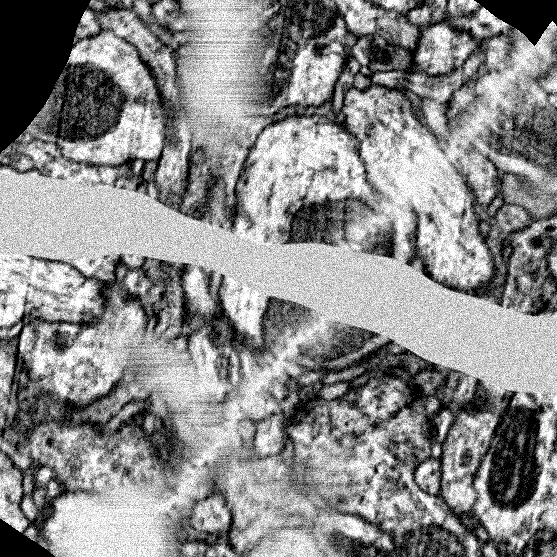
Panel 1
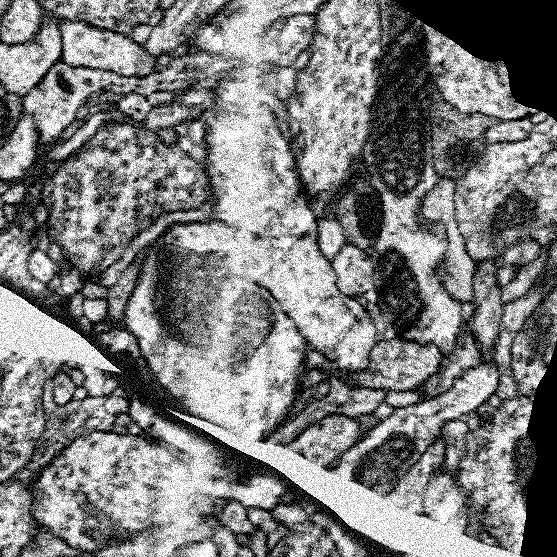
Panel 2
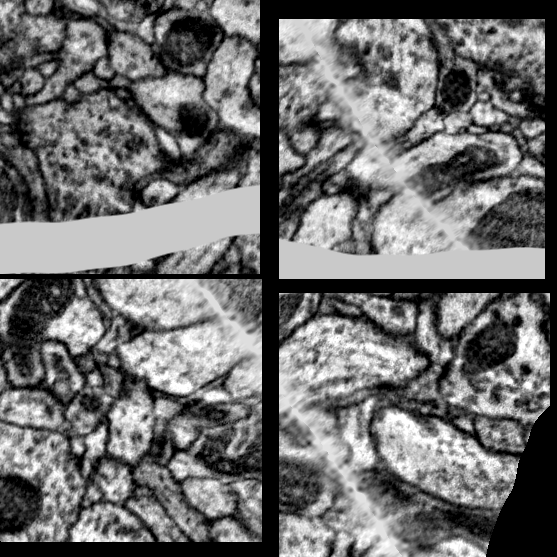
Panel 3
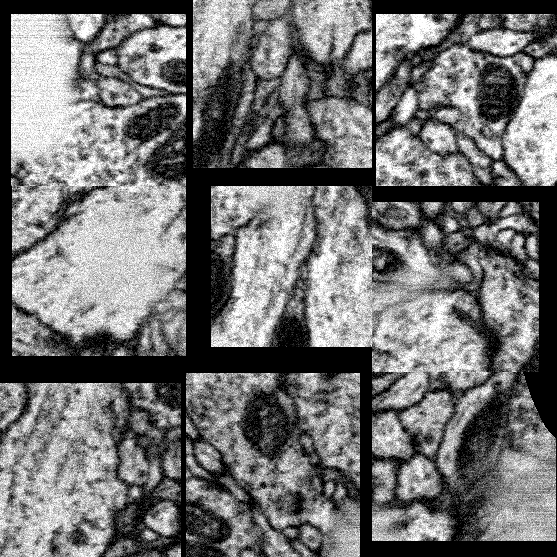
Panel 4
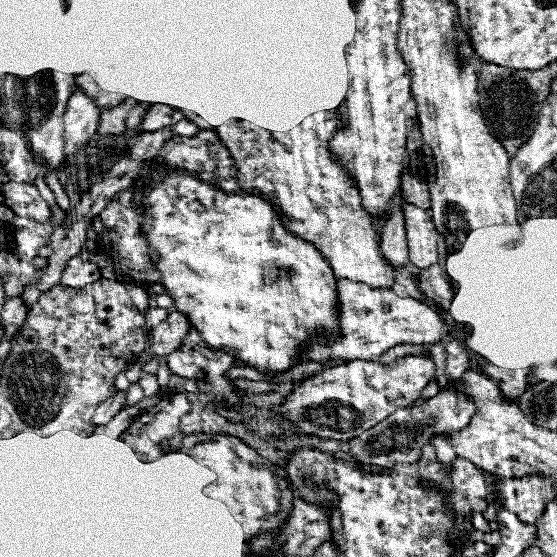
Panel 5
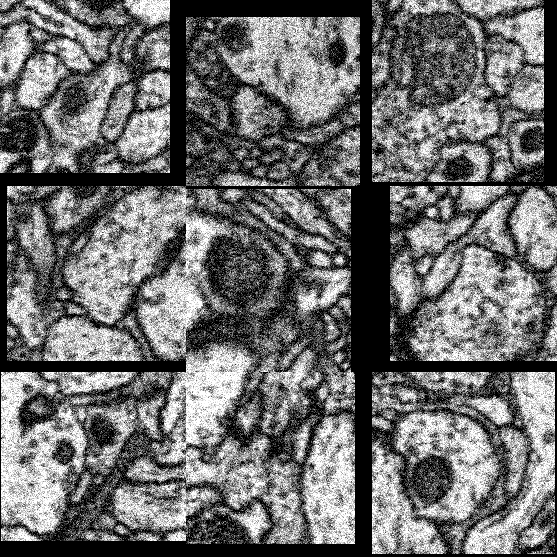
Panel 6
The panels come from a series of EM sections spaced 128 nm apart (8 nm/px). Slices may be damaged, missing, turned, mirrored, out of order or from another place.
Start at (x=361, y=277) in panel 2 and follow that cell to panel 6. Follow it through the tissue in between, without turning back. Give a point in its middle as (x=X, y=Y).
(x=148, y=133)

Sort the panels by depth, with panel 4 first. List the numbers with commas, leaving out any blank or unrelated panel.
4, 5, 2, 3, 1, 6

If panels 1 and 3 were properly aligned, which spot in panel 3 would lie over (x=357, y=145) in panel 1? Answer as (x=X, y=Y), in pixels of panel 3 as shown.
(x=155, y=335)

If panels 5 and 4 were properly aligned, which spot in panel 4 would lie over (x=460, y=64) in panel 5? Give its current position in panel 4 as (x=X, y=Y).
(x=255, y=237)

